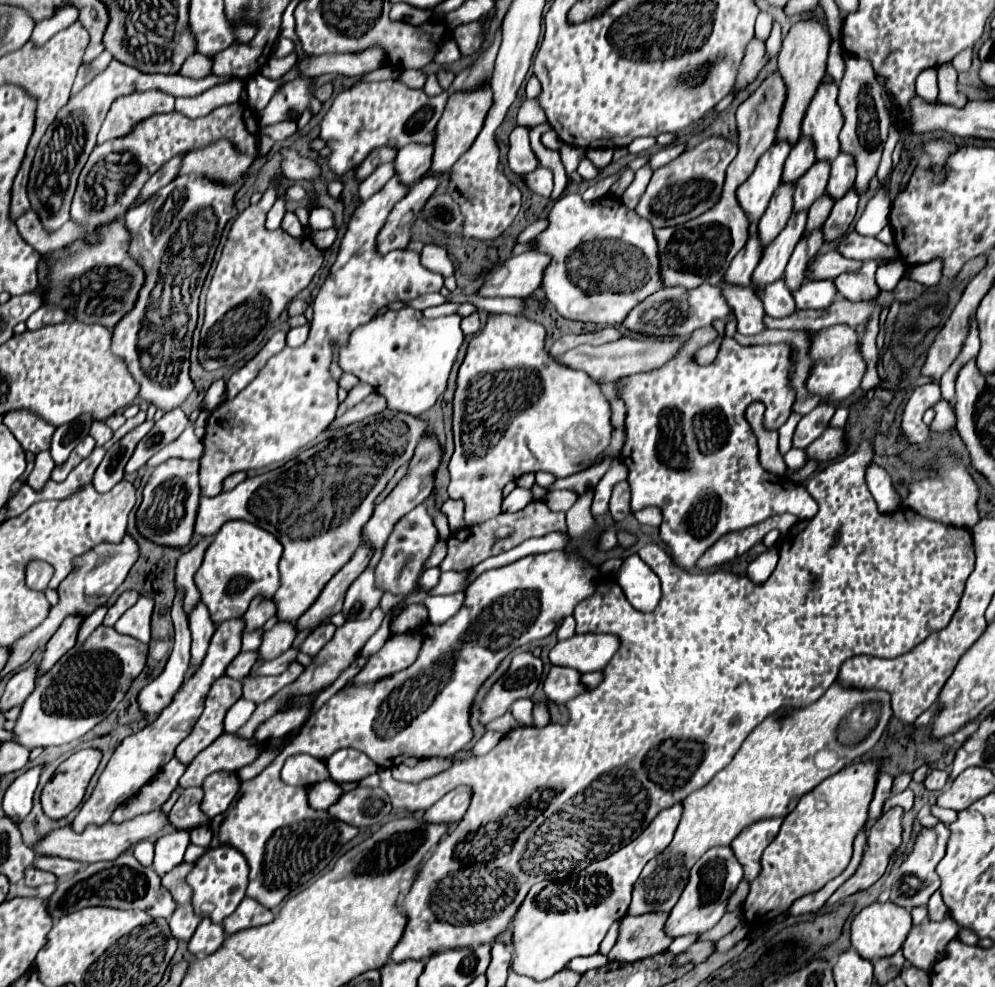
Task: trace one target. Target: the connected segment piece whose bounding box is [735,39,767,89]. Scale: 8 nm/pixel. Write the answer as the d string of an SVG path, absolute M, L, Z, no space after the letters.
M753 39L747 45L747 53L745 53L743 61L741 61L735 87L743 89L747 83L751 83L757 77L757 73L761 71L761 67L765 65L765 61L767 61L767 57L765 57L765 43Z

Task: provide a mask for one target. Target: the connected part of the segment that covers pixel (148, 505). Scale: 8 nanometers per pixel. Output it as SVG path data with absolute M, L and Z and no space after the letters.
M167 459L151 473L145 489L143 501L137 509L137 531L161 547L181 549L189 545L193 537L193 523L199 505L199 461L189 459Z

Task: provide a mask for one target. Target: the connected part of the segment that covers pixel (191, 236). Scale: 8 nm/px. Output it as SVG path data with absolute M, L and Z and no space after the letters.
M193 175L175 177L169 185L165 185L161 191L149 197L143 205L131 209L125 215L125 227L131 235L129 255L143 269L145 283L139 291L133 311L129 311L129 315L125 315L117 323L117 327L113 327L111 351L113 355L121 357L127 363L129 373L139 383L137 397L149 401L151 405L155 405L157 409L165 413L175 407L181 407L181 403L195 389L193 379L189 375L189 365L191 365L189 355L191 355L193 331L197 325L197 303L199 303L205 277L211 269L221 233L227 221L237 217L233 197L241 185L243 185L243 179L235 185L221 185L221 183L213 183L209 179L193 177Z

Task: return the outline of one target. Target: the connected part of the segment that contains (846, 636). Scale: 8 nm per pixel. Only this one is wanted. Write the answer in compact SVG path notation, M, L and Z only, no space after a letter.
M861 443L853 455L827 463L821 471L815 471L809 481L805 481L805 489L817 501L819 513L813 519L799 521L797 527L789 529L789 533L783 539L783 545L779 549L781 557L779 557L777 569L761 585L751 583L745 575L735 575L735 573L727 573L727 571L687 573L687 571L679 569L677 565L673 565L671 557L659 545L653 545L653 543L639 549L639 557L659 575L661 589L663 589L661 603L651 613L633 609L633 605L627 601L623 589L611 577L603 579L601 585L597 587L595 595L587 597L585 601L577 603L577 607L575 607L573 617L577 621L577 633L613 633L613 635L619 635L621 647L613 655L609 665L603 669L605 679L589 693L579 695L569 701L569 723L567 725L549 723L545 727L517 727L517 729L509 731L505 735L505 739L501 739L501 743L487 755L473 755L469 749L463 749L457 755L453 755L453 763L449 769L441 771L439 775L433 775L431 779L419 781L419 783L401 783L391 777L389 769L381 769L381 767L377 769L377 773L381 777L381 787L389 793L393 809L407 809L411 813L415 813L419 809L427 809L435 803L435 799L441 799L445 793L449 793L457 785L467 785L473 791L467 813L457 823L457 827L447 835L447 839L443 839L437 845L435 853L419 867L409 893L397 905L399 911L405 913L407 925L403 931L403 937L391 951L391 959L395 963L403 963L407 959L429 959L431 955L439 953L441 949L477 947L481 943L493 941L499 933L503 933L507 929L511 917L515 915L515 911L519 909L527 891L535 883L535 877L537 879L565 877L573 871L585 869L593 861L601 861L601 859L609 857L611 853L619 851L621 847L625 847L627 843L637 839L649 827L649 823L655 819L655 815L661 809L683 801L689 793L697 791L701 785L707 785L713 779L713 775L717 775L721 769L725 769L727 763L737 753L737 749L741 747L741 743L745 741L745 737L765 717L777 713L783 707L801 709L805 705L815 703L833 685L833 681L839 673L839 667L845 659L849 659L851 655L875 655L875 657L893 659L893 657L899 657L899 655L911 651L917 643L927 639L931 633L941 631L949 625L949 621L955 615L959 601L963 597L965 581L971 575L973 565L975 565L971 533L961 527L949 527L939 521L925 519L919 513L913 513L909 509L889 513L889 515L879 513L877 503L865 483L865 467L871 463L871 459L873 459L871 443Z

